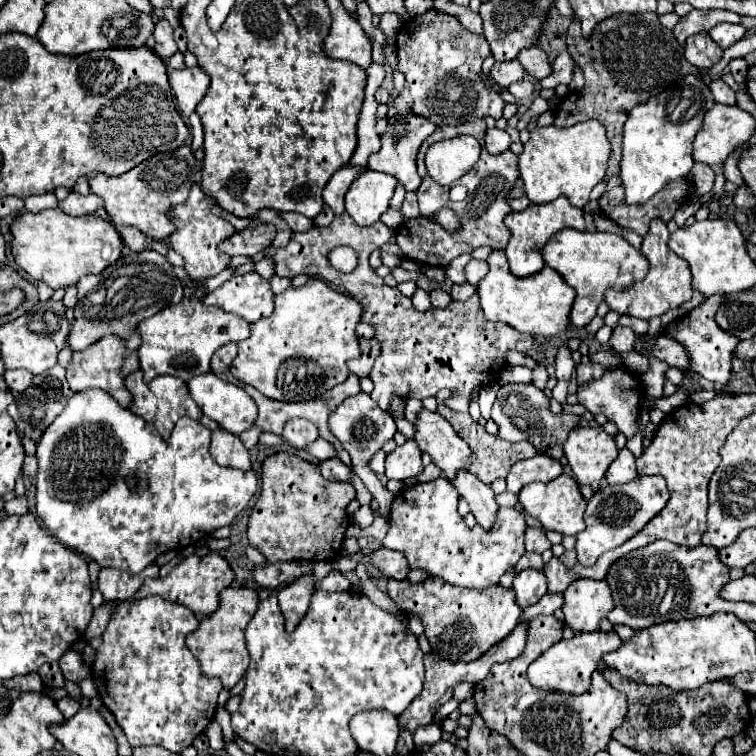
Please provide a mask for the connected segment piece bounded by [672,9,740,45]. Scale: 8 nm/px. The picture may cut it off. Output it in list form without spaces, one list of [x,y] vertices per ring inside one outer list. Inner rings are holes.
[[[692,9],[686,17],[680,19],[680,23],[672,29],[676,39],[684,45],[684,41],[692,35],[698,33],[708,33],[714,25],[718,23],[740,23],[740,15],[732,13],[732,11],[724,11],[724,9],[708,9],[708,11],[700,11],[700,9]]]

